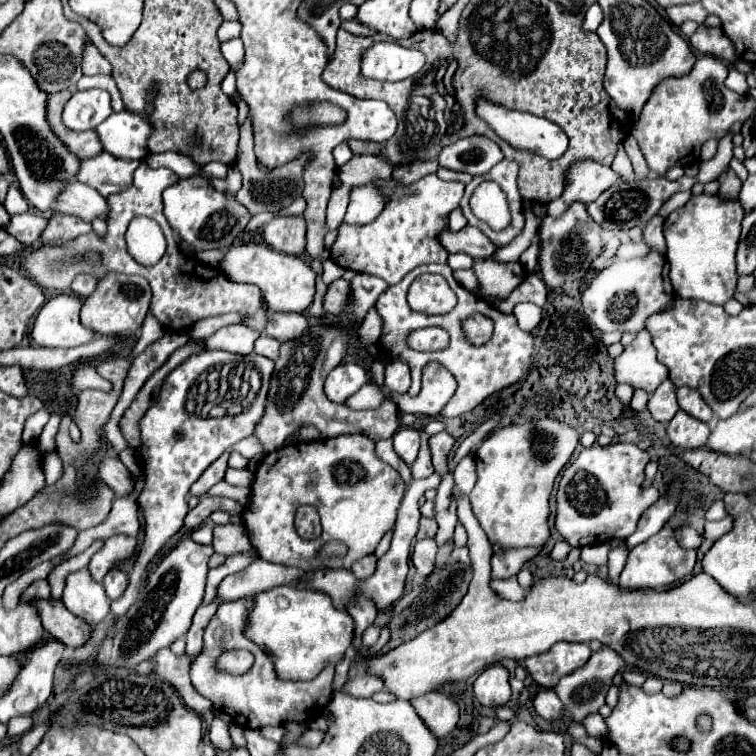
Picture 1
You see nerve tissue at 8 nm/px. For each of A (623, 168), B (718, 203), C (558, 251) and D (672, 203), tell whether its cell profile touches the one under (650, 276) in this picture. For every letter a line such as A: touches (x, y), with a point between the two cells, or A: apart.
A: apart
B: touches (669, 276)
C: touches (592, 279)
D: apart

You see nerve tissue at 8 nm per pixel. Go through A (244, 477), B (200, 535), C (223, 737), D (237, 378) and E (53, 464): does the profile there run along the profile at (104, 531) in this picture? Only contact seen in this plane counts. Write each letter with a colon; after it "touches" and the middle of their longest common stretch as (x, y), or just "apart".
A: apart
B: apart
C: apart
D: touches (138, 496)
E: apart

